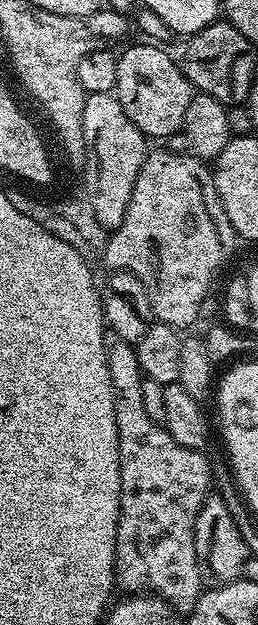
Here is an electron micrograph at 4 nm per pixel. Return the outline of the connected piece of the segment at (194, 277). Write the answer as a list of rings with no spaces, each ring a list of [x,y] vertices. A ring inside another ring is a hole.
[[[157,147],[156,150],[149,152],[142,163],[142,171],[138,171],[138,179],[134,183],[134,191],[130,195],[130,203],[126,207],[126,215],[117,229],[111,230],[108,242],[102,245],[102,261],[104,257],[105,270],[123,271],[133,273],[138,279],[142,279],[142,287],[146,287],[146,295],[150,299],[153,318],[159,324],[181,327],[180,325],[192,325],[200,317],[200,308],[204,305],[204,296],[208,293],[208,288],[212,285],[212,280],[216,277],[216,272],[224,265],[224,260],[236,249],[238,234],[236,228],[230,223],[226,211],[220,202],[220,196],[216,190],[216,179],[213,170],[199,157],[193,157],[191,152],[175,153],[163,147]]]

